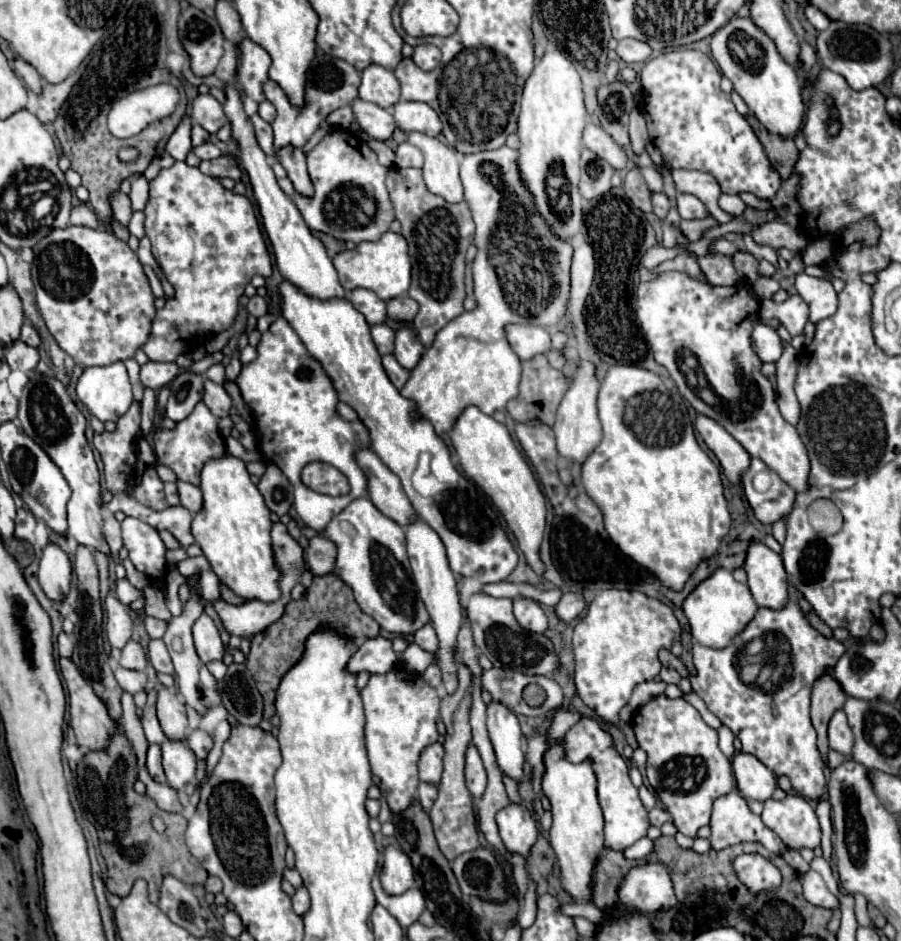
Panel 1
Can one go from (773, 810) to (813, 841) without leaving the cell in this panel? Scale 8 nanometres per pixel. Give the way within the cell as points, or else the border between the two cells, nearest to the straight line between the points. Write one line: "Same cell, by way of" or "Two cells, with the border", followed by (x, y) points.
Same cell, by way of (787, 815)

